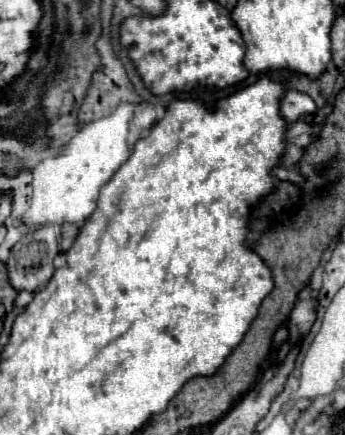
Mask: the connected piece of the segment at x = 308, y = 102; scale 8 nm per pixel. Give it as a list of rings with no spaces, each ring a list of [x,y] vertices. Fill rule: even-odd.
[[[286,91],[280,99],[280,115],[286,123],[294,123],[304,115],[314,115],[314,113],[316,113],[314,101],[300,91]]]

